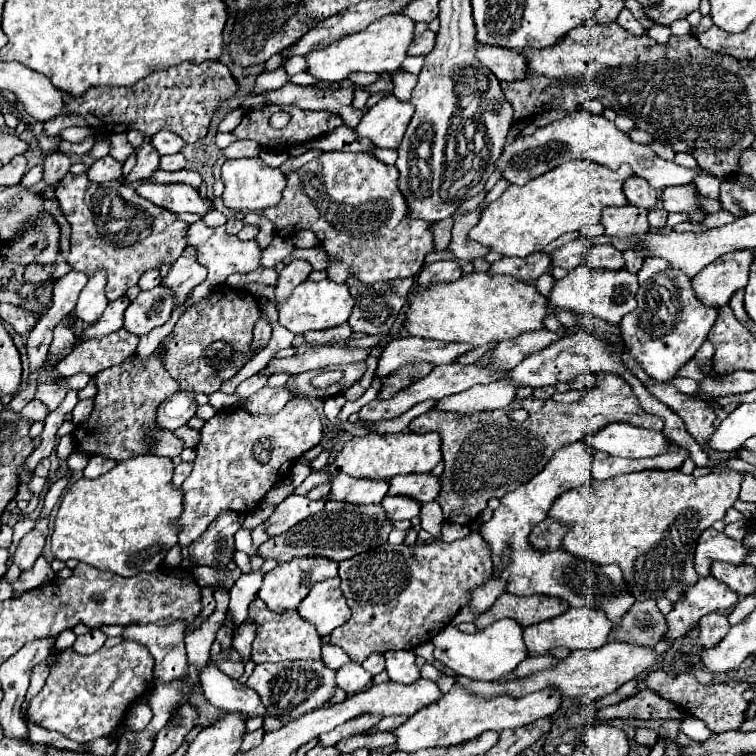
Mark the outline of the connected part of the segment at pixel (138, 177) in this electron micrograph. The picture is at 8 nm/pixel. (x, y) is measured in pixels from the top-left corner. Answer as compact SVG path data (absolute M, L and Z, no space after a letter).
M144 142L138 150L136 150L136 166L132 168L132 172L124 178L126 184L132 184L132 182L144 182L144 180L150 180L152 172L158 170L158 164L160 164L160 156L158 152L154 150L154 146L150 142Z

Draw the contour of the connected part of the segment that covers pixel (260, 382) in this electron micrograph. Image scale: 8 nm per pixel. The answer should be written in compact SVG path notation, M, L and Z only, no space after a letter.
M254 374L250 378L246 378L237 388L235 394L240 400L248 399L252 394L255 394L264 384L268 382L266 374Z

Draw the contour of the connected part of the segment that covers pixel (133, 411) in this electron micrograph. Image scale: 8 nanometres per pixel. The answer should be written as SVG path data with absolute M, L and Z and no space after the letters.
M158 350L150 354L146 360L132 356L120 366L112 366L96 374L94 380L98 392L94 398L94 408L90 412L90 418L86 424L82 424L82 428L78 424L76 430L72 432L76 440L76 448L84 454L90 456L100 454L116 462L124 462L128 458L152 452L152 442L154 442L152 432L158 428L156 410L160 402L164 402L168 396L180 390L180 384L164 368Z

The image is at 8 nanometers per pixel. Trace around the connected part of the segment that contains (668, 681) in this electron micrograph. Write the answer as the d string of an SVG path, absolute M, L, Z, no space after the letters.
M654 670L652 674L646 676L644 684L646 684L646 688L652 688L656 694L660 694L662 698L674 702L676 706L680 706L688 714L692 714L692 716L700 718L702 722L706 722L706 726L712 732L738 730L746 722L744 712L748 708L748 702L742 696L742 692L748 688L746 682L724 682L724 684L704 686L690 672L670 674L670 672L664 672L664 670Z

